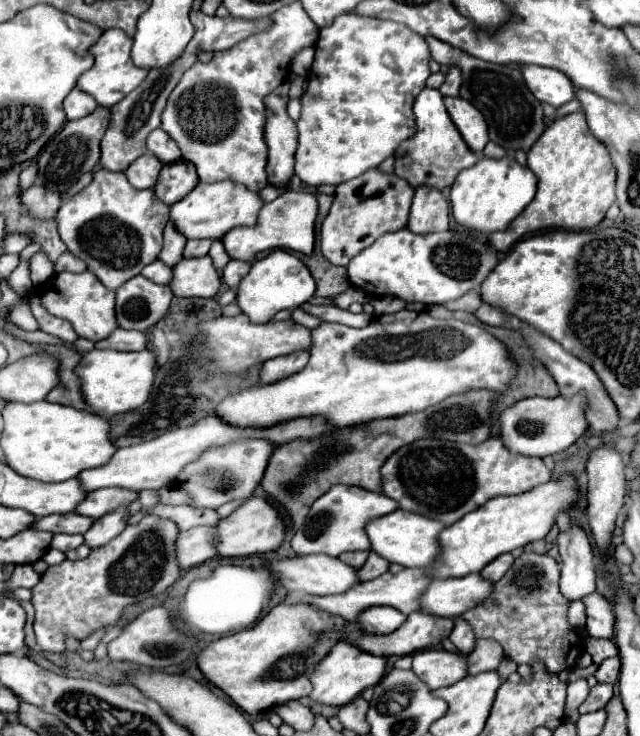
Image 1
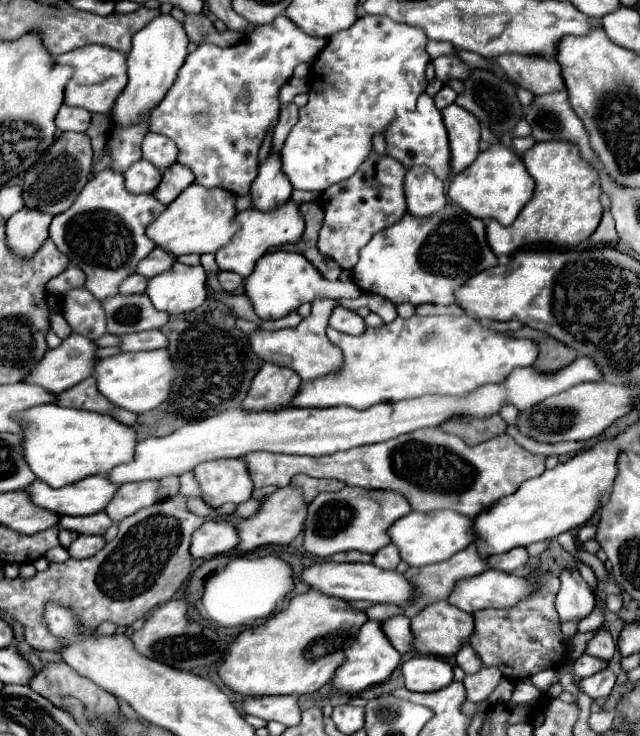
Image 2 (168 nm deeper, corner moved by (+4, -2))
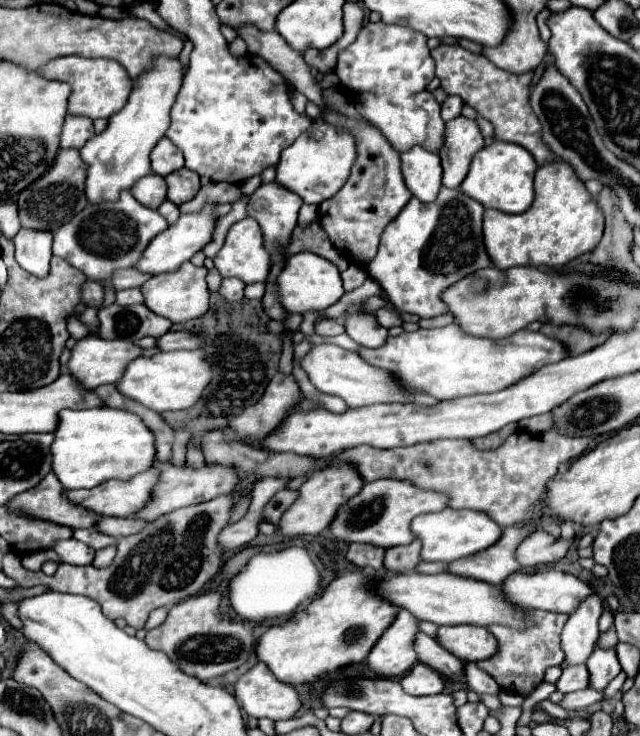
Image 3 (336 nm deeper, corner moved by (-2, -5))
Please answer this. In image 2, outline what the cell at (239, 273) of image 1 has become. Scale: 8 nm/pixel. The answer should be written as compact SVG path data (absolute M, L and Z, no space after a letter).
M220 272L218 280L220 280L220 284L222 284L222 288L226 292L232 292L232 290L236 290L242 284L244 278L240 274L236 274L236 272Z

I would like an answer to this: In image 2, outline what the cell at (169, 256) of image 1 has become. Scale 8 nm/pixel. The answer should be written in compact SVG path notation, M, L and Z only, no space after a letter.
M154 248L138 266L136 266L136 274L142 274L146 278L152 278L168 268L172 268L174 264L174 256L170 252L164 252L162 248Z

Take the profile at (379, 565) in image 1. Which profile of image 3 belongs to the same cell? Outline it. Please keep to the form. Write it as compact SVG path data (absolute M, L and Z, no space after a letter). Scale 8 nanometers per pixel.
M412 541L410 545L404 545L404 547L386 549L384 567L392 573L410 573L420 563L420 549L422 549L422 543L418 541Z

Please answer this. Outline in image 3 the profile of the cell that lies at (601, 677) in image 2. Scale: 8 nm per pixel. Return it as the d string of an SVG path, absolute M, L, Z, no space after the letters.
M582 689L582 691L574 691L564 695L564 699L558 703L560 707L564 707L566 711L578 711L584 709L596 701L602 701L602 691L594 691L594 689Z

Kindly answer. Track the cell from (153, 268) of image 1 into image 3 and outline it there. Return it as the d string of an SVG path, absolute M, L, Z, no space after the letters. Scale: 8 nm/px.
M124 289L124 291L116 291L116 303L122 305L122 307L142 303L142 299L144 299L144 297L142 297L140 289Z

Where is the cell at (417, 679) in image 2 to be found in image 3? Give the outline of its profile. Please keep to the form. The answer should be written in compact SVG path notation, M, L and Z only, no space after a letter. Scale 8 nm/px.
M416 663L406 675L400 677L400 685L408 695L436 695L444 689L444 677L432 667Z

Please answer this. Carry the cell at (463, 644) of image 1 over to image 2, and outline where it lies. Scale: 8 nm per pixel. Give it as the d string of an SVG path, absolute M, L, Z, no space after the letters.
M464 644L458 652L456 652L456 664L466 672L466 674L474 674L478 672L478 668L482 666L480 656L476 656L476 652L470 648L470 644Z

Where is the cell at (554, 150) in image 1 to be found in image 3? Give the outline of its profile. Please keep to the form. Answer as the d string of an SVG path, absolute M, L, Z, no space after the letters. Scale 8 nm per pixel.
M556 161L538 167L534 189L534 203L524 213L508 215L494 209L484 211L484 243L492 267L508 269L516 265L534 265L538 269L556 269L592 251L602 239L604 215L584 187L584 181L576 177L568 163Z

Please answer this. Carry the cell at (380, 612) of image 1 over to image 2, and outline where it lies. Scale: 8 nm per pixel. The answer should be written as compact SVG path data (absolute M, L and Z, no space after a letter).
M390 616L382 622L382 630L386 634L386 638L390 640L390 644L400 652L412 652L412 632L410 632L410 618L406 616Z

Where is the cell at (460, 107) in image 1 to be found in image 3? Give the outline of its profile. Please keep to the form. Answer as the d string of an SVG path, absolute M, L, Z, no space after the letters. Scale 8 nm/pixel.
M456 117L446 123L444 145L440 149L442 169L446 175L442 177L442 185L456 189L468 175L468 167L472 157L484 147L484 137L476 125L476 121L466 117Z

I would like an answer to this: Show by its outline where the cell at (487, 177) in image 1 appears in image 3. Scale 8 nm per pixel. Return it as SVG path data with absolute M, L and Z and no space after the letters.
M494 141L492 145L480 149L474 155L470 163L470 171L462 181L460 189L472 199L480 201L484 207L492 207L504 213L524 213L534 199L532 181L536 169L538 165L534 157L524 147L506 141Z

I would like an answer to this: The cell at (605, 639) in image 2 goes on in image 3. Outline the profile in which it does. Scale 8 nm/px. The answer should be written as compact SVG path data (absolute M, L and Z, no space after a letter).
M596 649L586 663L590 673L590 689L602 691L620 673L620 663L614 649Z

